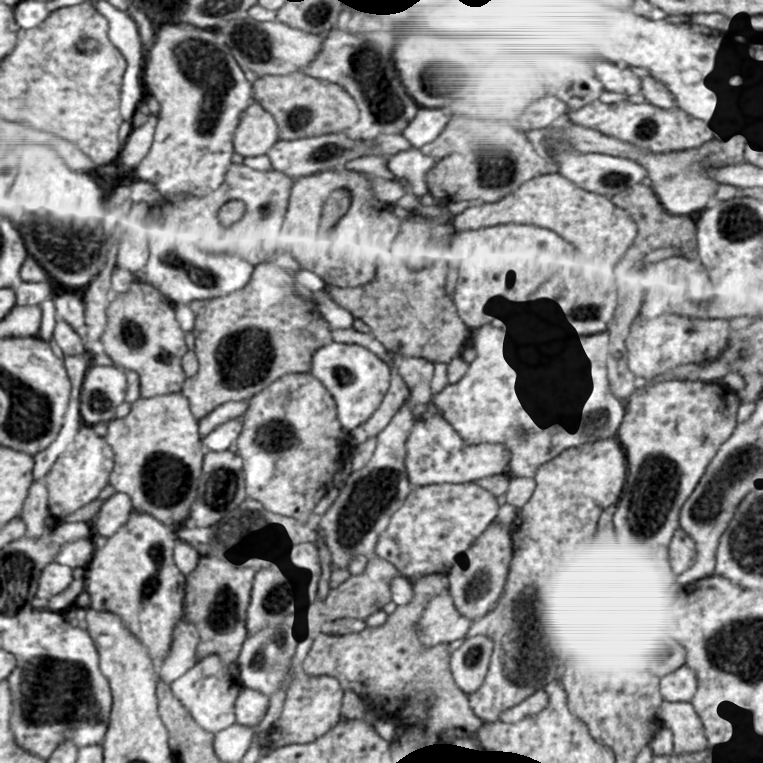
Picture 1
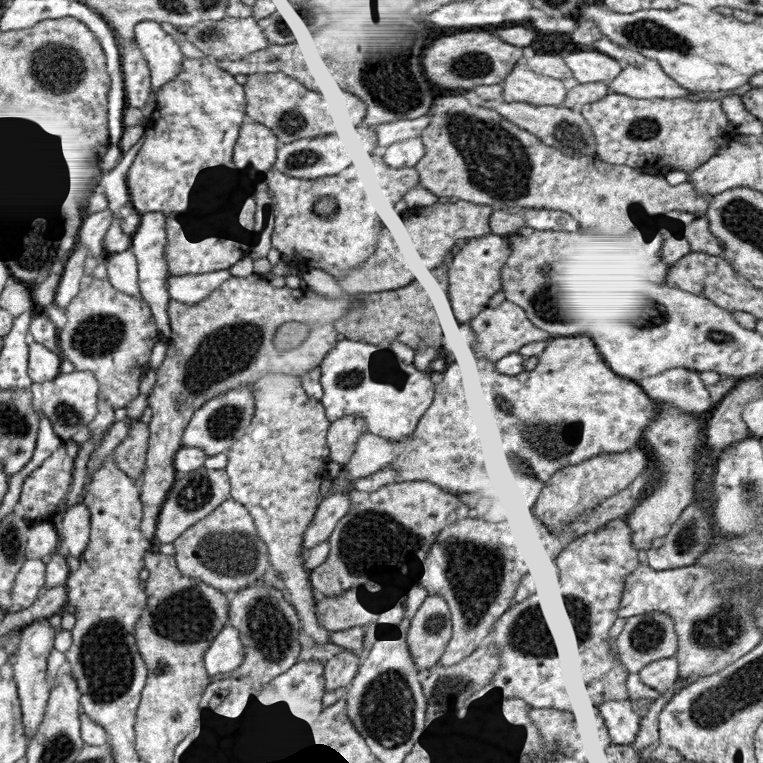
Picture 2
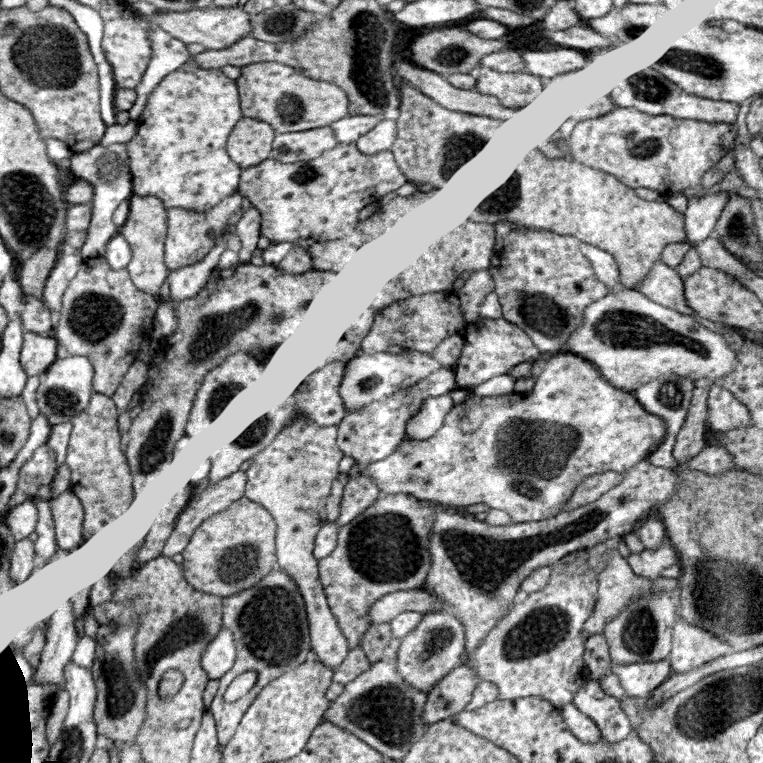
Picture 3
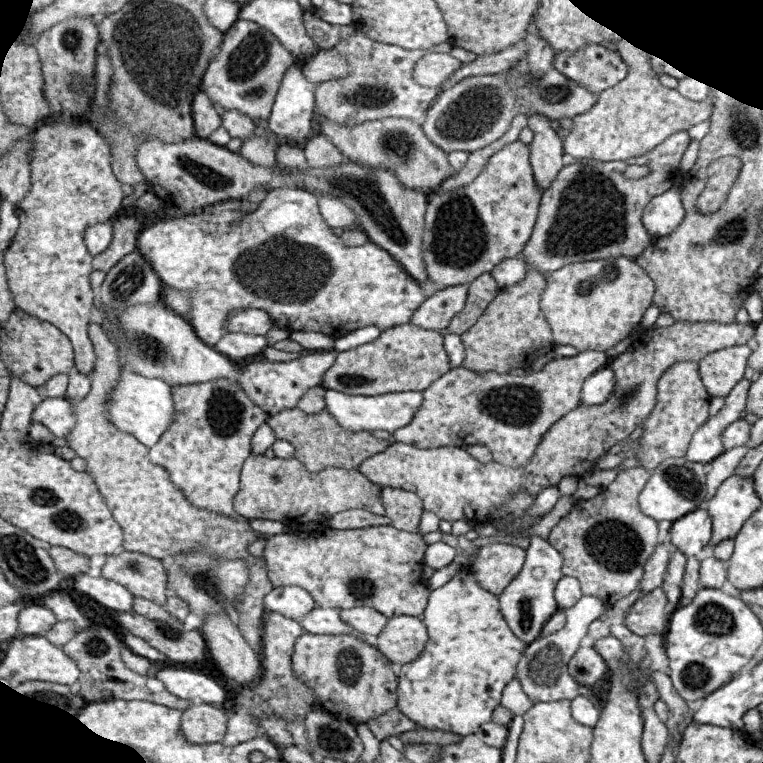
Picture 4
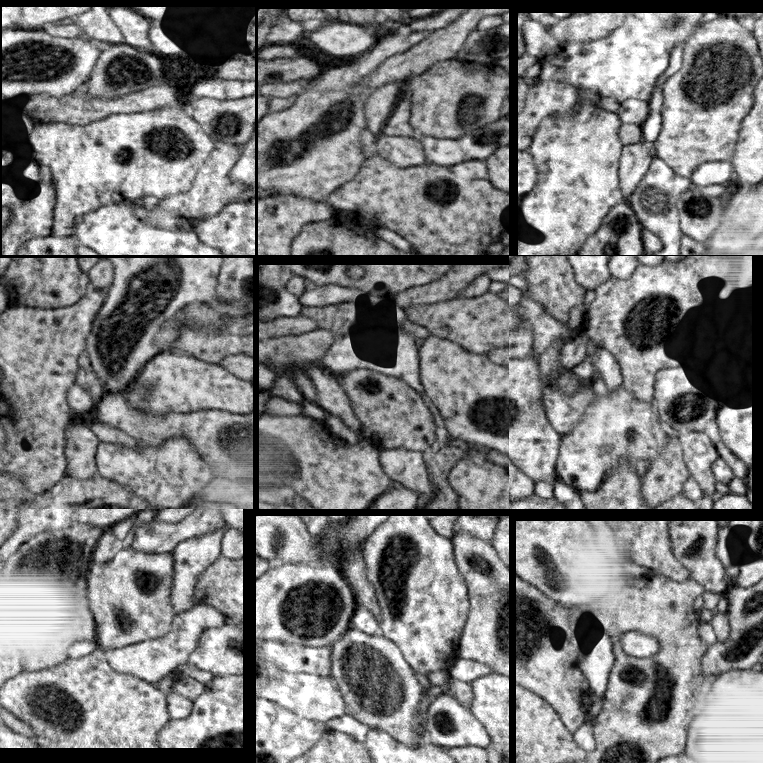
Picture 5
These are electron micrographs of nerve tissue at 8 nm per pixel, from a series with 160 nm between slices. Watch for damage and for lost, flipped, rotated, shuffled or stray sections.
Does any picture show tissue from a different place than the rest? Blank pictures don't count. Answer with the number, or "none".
none

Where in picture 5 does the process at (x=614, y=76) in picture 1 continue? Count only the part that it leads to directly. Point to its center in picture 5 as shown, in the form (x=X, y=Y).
(x=224, y=91)

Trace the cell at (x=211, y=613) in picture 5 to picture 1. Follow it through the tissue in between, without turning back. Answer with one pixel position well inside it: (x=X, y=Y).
(x=679, y=686)

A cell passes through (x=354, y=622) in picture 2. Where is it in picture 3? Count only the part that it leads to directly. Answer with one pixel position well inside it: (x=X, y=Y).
(x=386, y=607)

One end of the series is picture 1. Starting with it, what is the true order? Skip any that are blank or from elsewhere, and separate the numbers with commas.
1, 2, 3, 4, 5

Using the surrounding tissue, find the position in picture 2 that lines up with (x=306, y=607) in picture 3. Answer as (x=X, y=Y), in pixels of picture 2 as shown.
(x=295, y=608)

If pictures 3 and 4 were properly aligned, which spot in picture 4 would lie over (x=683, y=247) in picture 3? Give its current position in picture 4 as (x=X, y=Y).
(x=58, y=401)

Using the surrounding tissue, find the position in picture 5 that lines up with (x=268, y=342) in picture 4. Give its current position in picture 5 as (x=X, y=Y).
(x=265, y=384)

